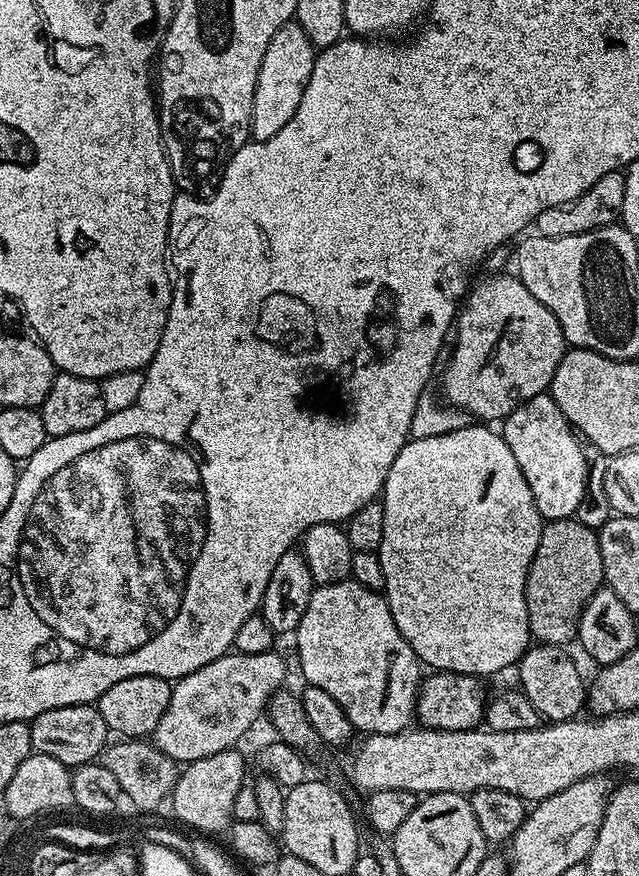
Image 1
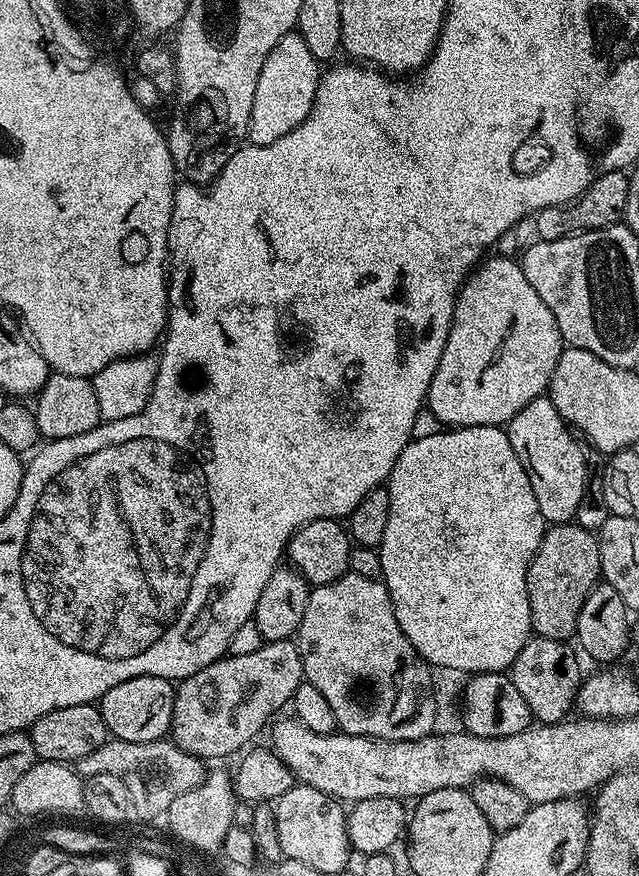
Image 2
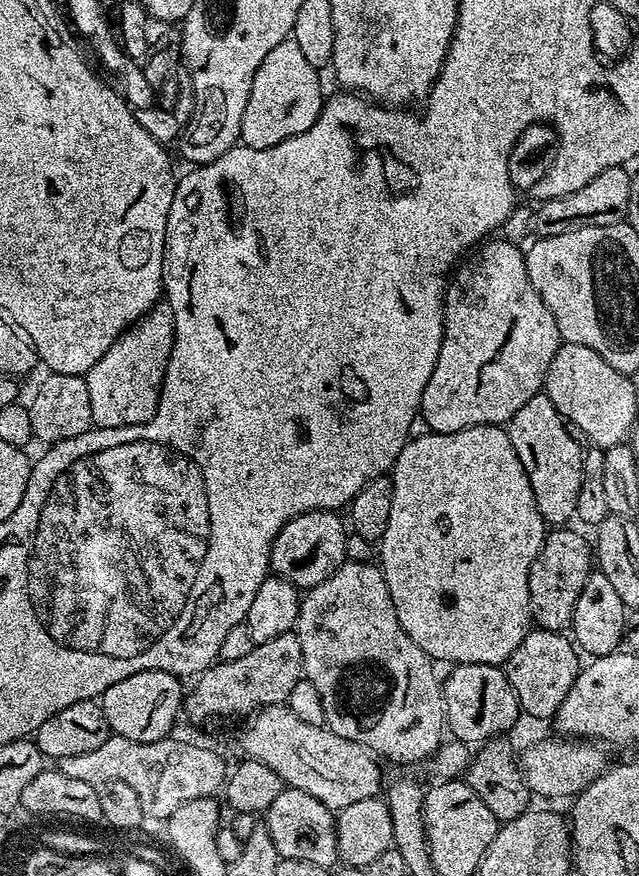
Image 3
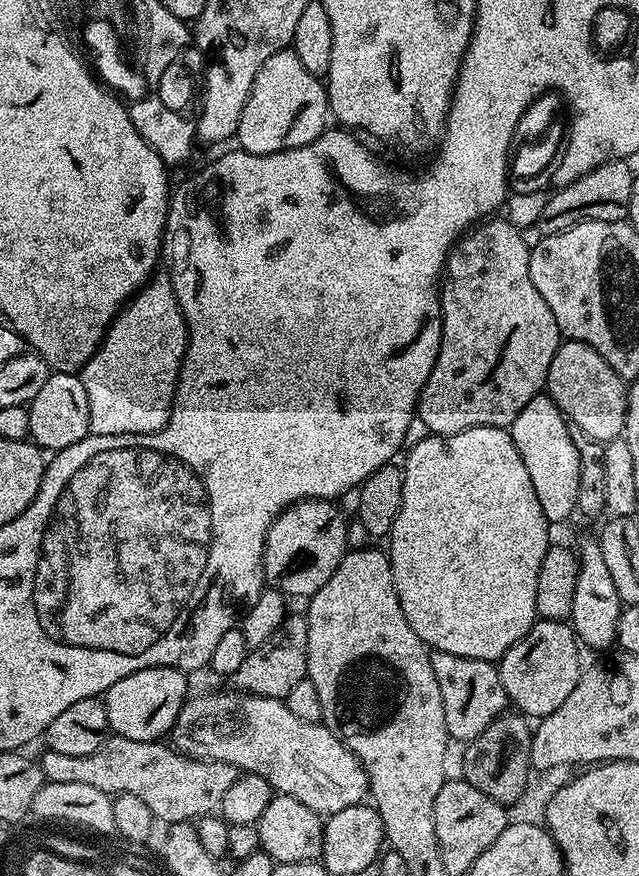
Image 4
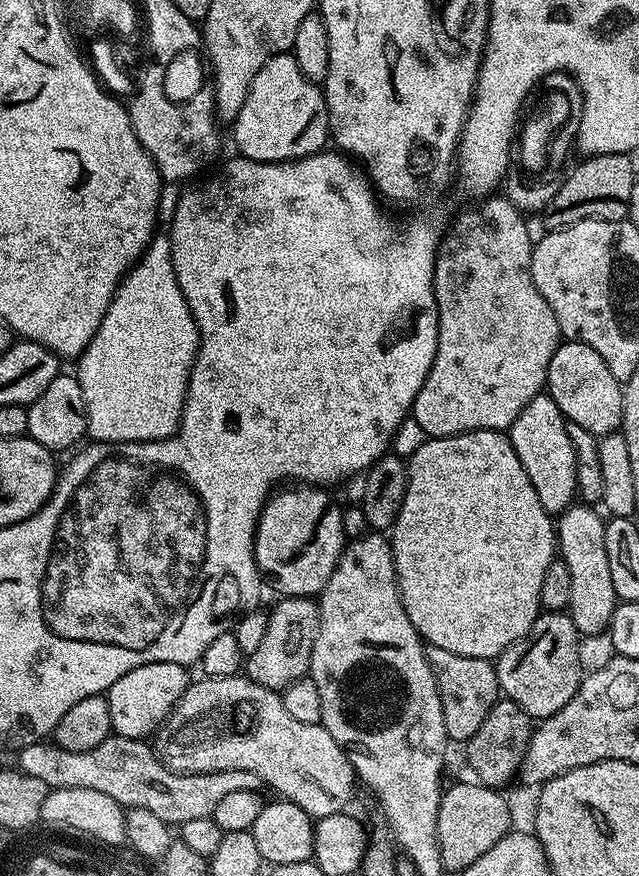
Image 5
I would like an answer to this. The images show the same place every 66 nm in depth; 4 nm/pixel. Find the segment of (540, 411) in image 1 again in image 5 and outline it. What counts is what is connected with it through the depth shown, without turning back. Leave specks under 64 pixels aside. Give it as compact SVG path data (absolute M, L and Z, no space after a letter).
M541 394L521 410L510 429L510 439L518 454L518 462L522 462L526 474L530 474L538 502L542 502L549 514L565 512L577 499L576 451L570 442L570 434L566 434L567 425L568 421L552 397Z

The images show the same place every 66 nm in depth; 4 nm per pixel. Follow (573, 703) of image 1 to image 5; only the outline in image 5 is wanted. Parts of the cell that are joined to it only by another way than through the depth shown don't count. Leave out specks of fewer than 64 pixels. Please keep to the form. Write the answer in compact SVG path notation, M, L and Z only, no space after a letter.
M541 611L528 633L518 638L518 642L511 644L495 661L501 693L518 702L533 721L553 716L570 702L570 698L574 698L580 685L580 643L582 637L567 611Z

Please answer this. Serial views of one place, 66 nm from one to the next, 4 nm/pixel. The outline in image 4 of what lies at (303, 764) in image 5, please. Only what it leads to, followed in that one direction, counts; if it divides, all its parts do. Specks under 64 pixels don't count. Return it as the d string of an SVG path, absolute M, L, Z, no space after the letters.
M239 690L231 691L189 695L172 727L171 747L194 760L217 760L233 764L241 773L258 774L266 778L266 782L270 782L272 789L279 795L298 798L302 806L310 806L310 810L319 812L324 818L338 814L338 810L346 810L346 806L361 803L369 795L368 775L360 759L323 723L302 722L302 718L290 714L283 700L253 696Z

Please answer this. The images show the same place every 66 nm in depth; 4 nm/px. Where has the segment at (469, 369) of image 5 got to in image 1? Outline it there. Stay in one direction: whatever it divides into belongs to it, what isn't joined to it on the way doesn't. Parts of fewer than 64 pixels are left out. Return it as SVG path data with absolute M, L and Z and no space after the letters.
M492 274L487 278L489 280L482 281L480 285L477 283L469 291L468 295L464 297L462 307L459 309L454 321L454 340L456 336L456 345L453 346L452 357L449 358L448 365L444 368L444 396L448 400L444 396L443 399L451 407L464 409L477 421L492 422L488 420L497 420L497 422L503 422L507 420L515 408L522 406L530 398L545 395L551 389L552 379L566 351L566 341L562 334L562 326L558 326L558 318L554 318L554 314L550 314L550 310L546 310L546 306L542 306L542 302L538 302L538 298L534 298L534 294L530 294L530 290L526 290L526 286L522 286L519 276L515 274Z

